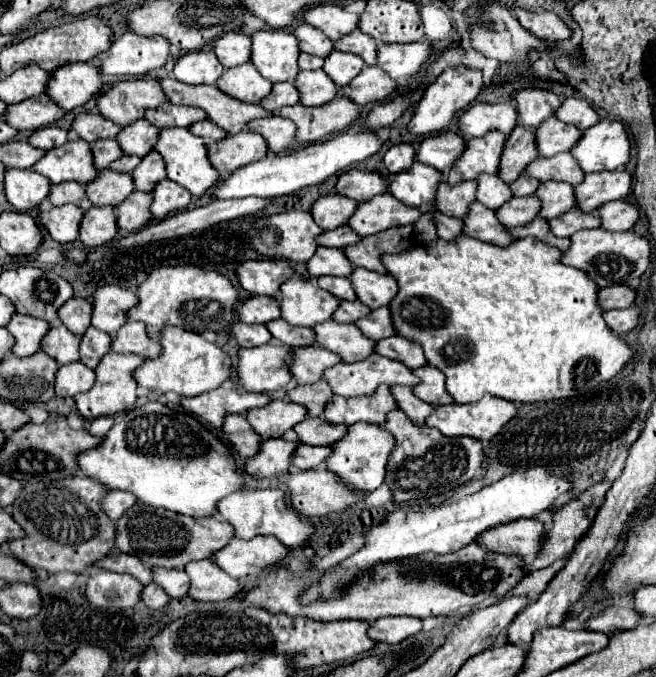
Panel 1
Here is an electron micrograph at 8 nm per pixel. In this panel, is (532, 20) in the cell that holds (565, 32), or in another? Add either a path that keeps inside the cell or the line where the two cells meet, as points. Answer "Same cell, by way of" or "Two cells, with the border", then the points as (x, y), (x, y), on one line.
Same cell, by way of (549, 22)

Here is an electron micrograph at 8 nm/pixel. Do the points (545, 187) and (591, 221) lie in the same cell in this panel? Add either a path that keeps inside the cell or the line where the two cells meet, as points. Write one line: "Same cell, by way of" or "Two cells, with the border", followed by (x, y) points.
Two cells, with the border (547, 219), (557, 218), (558, 216), (561, 216), (562, 214), (569, 212), (569, 209), (575, 208)

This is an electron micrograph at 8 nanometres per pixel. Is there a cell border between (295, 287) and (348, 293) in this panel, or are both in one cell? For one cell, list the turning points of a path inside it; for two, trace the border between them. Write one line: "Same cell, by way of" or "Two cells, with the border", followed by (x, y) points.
Two cells, with the border (317, 279), (318, 286), (321, 289), (330, 292), (330, 294), (333, 294), (337, 299), (340, 300)

